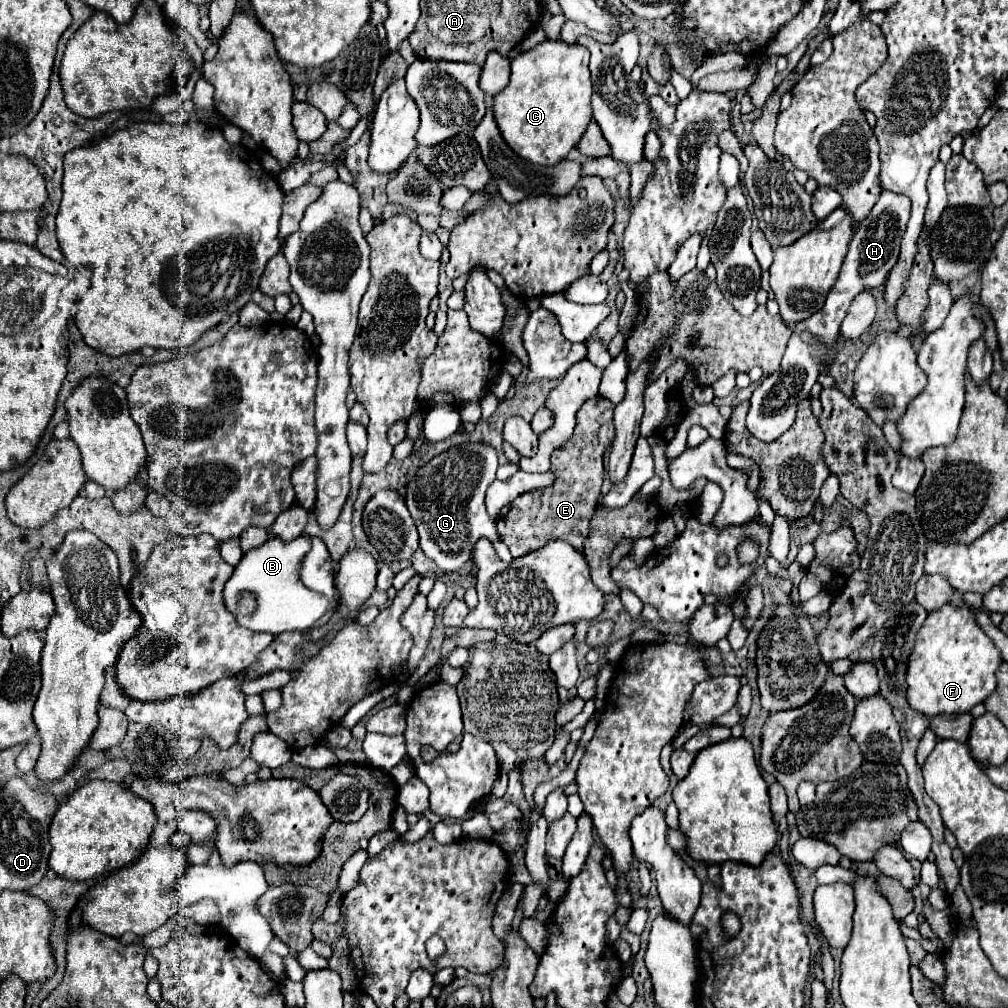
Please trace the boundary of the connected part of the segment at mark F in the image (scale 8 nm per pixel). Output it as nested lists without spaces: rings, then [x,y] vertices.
[[[946,604],[938,612],[930,612],[922,628],[918,630],[916,646],[908,660],[908,676],[906,676],[908,704],[928,718],[938,714],[970,712],[976,704],[984,702],[996,690],[996,672],[1000,664],[1002,664],[1002,654],[992,644],[990,636],[986,636],[982,626],[978,626],[974,612],[968,606]]]

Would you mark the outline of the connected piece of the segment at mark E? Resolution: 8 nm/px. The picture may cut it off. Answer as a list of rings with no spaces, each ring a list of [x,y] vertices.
[[[594,396],[594,398],[586,400],[586,404],[578,410],[578,424],[574,428],[572,438],[552,456],[552,474],[556,476],[554,484],[536,490],[536,504],[506,506],[506,510],[502,512],[502,518],[500,518],[502,524],[498,524],[498,534],[514,558],[534,552],[534,550],[542,548],[544,544],[548,544],[550,540],[564,540],[564,542],[572,544],[572,548],[576,548],[580,552],[584,550],[584,542],[590,534],[590,520],[598,508],[600,486],[604,480],[604,462],[602,460],[614,440],[614,420],[612,418],[614,418],[614,404],[610,400],[606,400],[602,396]]]

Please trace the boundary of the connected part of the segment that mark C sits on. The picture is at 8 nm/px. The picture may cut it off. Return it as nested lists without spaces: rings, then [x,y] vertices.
[[[544,40],[512,60],[510,84],[494,96],[494,116],[508,146],[522,158],[554,166],[578,144],[592,120],[590,52],[580,44]]]

